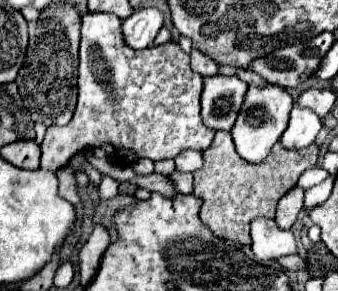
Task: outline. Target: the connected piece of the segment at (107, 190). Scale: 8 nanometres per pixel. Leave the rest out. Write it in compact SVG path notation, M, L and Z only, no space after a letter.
M102 177L100 189L98 189L100 199L110 199L110 197L118 195L118 185L120 185L120 183L118 183L116 179L112 179L112 177Z

